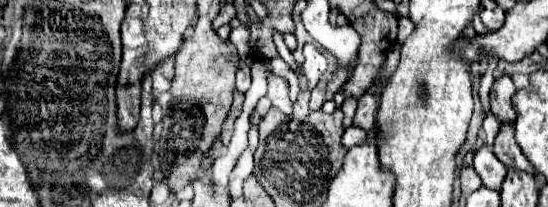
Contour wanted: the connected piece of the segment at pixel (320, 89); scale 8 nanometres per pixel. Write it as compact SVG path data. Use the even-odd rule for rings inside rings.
M323 75L321 81L319 81L319 85L313 89L313 93L311 93L311 103L309 103L311 109L321 109L321 107L323 107L323 103L325 103L325 91L327 91L329 79L331 79L331 75ZM317 101L321 101L321 103L317 103Z

